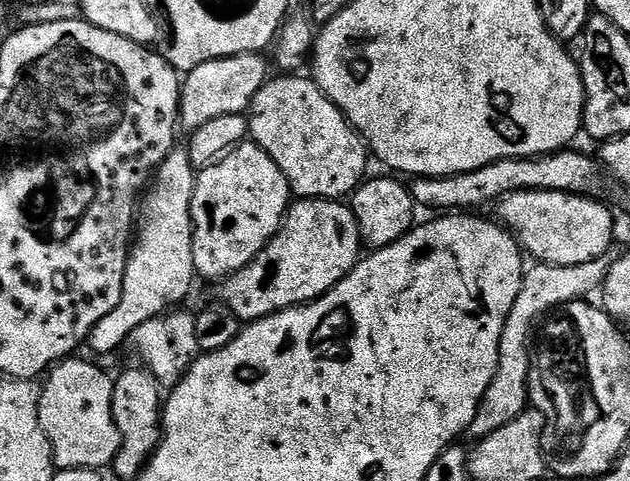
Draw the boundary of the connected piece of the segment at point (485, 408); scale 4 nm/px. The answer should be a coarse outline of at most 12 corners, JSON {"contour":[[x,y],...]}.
{"contour":[[608,257],[526,269],[503,324],[499,364],[467,434],[530,405],[529,333],[602,289]]}

